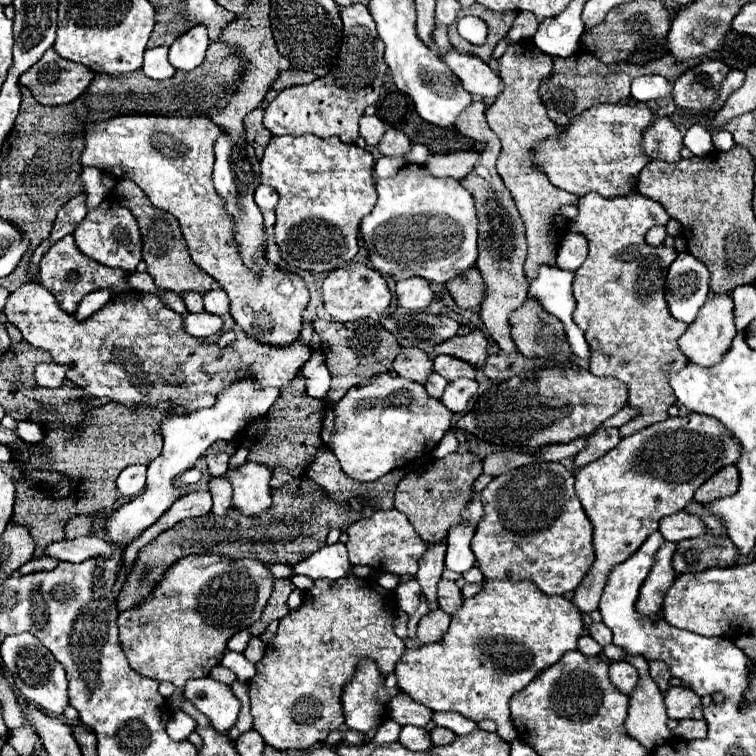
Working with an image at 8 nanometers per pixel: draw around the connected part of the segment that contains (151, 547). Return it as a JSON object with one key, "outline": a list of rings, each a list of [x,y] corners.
{"outline":[[[302,474],[282,488],[272,490],[272,506],[258,516],[244,516],[236,508],[230,508],[220,518],[214,514],[206,514],[200,518],[182,520],[138,552],[140,564],[134,566],[130,582],[126,580],[118,596],[118,612],[130,610],[150,600],[150,594],[154,586],[160,584],[164,572],[190,554],[218,554],[232,560],[256,558],[264,564],[294,566],[314,554],[318,548],[322,548],[326,544],[326,534],[332,528],[346,532],[348,526],[360,518],[362,510],[354,510],[346,502],[338,504],[336,500],[330,500],[330,496],[322,488],[318,488],[318,484],[314,484],[308,474]]]}

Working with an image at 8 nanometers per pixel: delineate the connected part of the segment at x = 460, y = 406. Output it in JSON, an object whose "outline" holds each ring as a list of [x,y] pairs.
{"outline":[[[456,378],[452,382],[448,382],[444,394],[442,394],[442,402],[446,408],[450,408],[452,412],[462,412],[468,404],[468,400],[476,394],[478,390],[478,382],[470,380],[470,378]]]}

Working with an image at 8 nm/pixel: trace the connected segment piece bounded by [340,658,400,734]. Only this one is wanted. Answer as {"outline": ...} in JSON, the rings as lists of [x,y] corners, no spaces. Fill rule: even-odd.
{"outline":[[[362,658],[352,680],[344,686],[342,690],[342,712],[344,712],[344,724],[352,730],[358,730],[362,734],[368,734],[374,726],[380,724],[380,720],[384,720],[386,716],[386,708],[388,708],[388,702],[400,694],[400,688],[394,686],[394,688],[388,688],[386,686],[386,678],[382,676],[382,672],[378,670],[376,662],[372,658]]]}

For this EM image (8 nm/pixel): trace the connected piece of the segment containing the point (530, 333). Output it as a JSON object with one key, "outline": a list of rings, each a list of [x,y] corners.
{"outline":[[[528,298],[514,314],[510,314],[510,334],[516,348],[528,358],[544,358],[550,364],[566,364],[572,356],[566,336],[562,332],[562,322],[556,316],[550,316],[534,298]]]}

